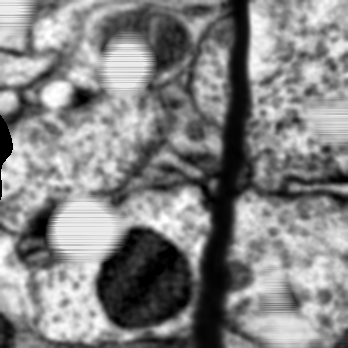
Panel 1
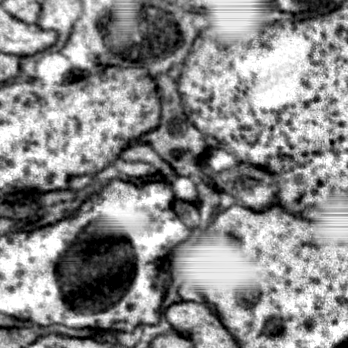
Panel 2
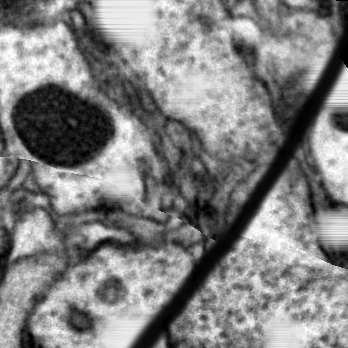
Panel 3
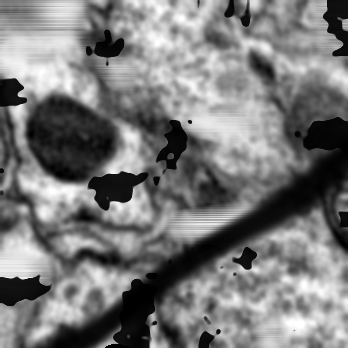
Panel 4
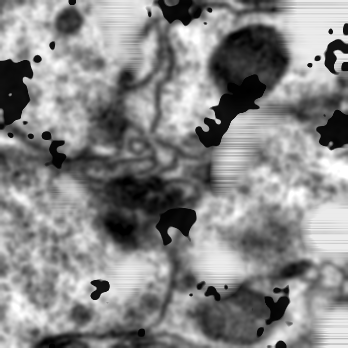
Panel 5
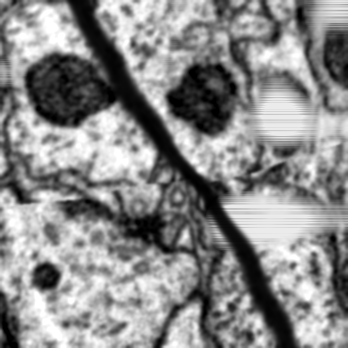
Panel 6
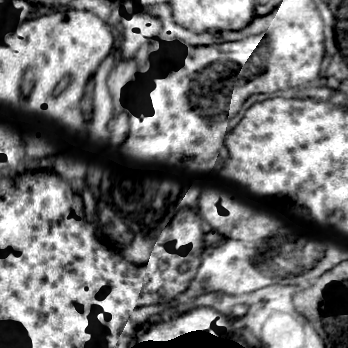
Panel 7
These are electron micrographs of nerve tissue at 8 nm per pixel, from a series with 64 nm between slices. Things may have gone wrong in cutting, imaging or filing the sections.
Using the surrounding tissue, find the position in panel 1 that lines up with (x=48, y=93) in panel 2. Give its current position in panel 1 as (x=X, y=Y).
(x=55, y=119)

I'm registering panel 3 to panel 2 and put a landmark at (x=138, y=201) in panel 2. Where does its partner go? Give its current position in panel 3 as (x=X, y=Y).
(x=143, y=153)

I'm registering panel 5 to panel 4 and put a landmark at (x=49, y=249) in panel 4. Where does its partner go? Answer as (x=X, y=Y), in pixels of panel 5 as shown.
(x=148, y=27)

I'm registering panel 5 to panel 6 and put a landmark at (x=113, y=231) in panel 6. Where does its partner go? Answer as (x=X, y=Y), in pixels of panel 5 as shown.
(x=105, y=80)

